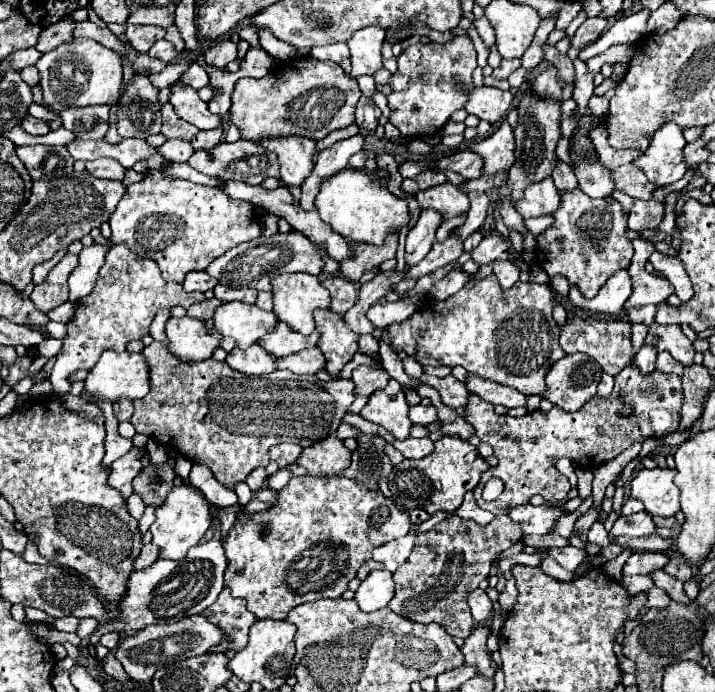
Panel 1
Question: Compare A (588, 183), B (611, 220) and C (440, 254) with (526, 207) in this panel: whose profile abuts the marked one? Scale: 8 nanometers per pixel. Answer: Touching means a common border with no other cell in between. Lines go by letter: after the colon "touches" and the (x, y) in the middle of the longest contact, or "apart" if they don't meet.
A: apart
B: touches (559, 202)
C: apart

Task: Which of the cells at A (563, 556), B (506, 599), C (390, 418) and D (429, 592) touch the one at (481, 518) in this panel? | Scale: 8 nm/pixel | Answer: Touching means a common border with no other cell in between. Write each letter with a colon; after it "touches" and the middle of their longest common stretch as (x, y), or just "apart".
A: apart
B: apart
C: apart
D: touches (474, 521)

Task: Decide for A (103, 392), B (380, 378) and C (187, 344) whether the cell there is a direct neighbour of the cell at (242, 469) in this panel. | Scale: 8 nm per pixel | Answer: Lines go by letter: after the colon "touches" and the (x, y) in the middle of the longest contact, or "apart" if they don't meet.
A: touches (149, 377)
B: touches (353, 386)
C: touches (183, 360)

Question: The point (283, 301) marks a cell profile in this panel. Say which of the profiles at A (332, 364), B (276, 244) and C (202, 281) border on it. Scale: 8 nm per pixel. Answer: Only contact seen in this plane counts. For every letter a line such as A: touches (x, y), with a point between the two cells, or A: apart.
A: touches (313, 316)
B: touches (290, 272)
C: apart

